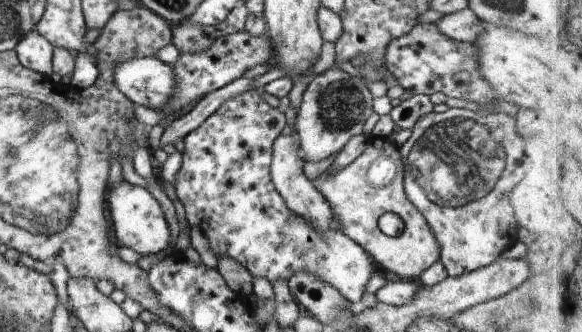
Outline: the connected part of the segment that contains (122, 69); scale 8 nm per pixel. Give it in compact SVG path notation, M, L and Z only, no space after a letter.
M155 57L130 58L116 64L112 80L132 103L162 110L176 92L172 66Z

